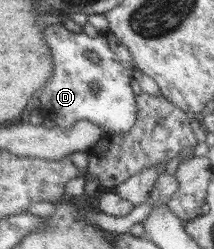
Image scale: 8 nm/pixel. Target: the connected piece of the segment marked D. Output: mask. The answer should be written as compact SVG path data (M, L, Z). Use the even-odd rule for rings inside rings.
M53 23L43 29L45 45L49 47L49 54L51 56L51 63L53 63L53 70L49 80L39 89L38 112L43 118L51 119L55 122L57 127L65 129L77 120L86 120L97 127L103 129L103 134L123 134L133 126L137 116L137 106L135 102L135 94L129 87L129 82L133 78L135 70L134 62L131 54L126 46L121 45L118 41L108 34L99 33L95 38L89 38L83 31L80 33L73 33L61 23ZM85 52L95 52L99 61L93 63ZM89 84L97 84L97 91L93 91Z

